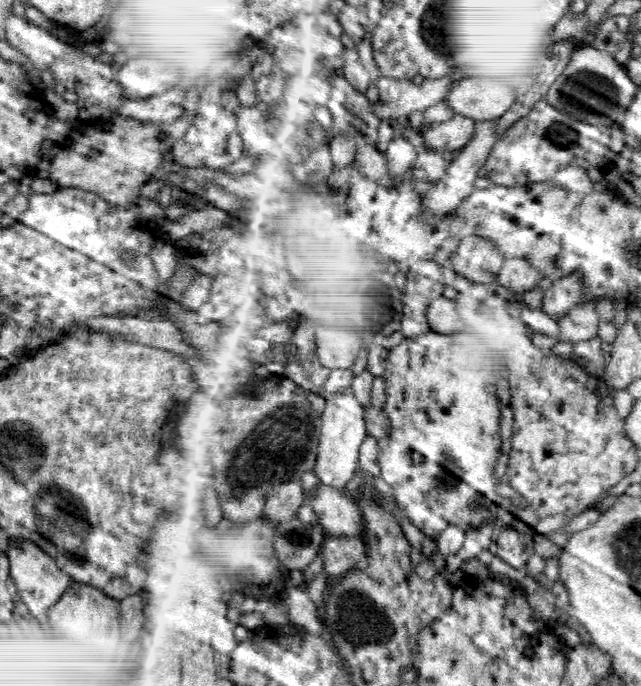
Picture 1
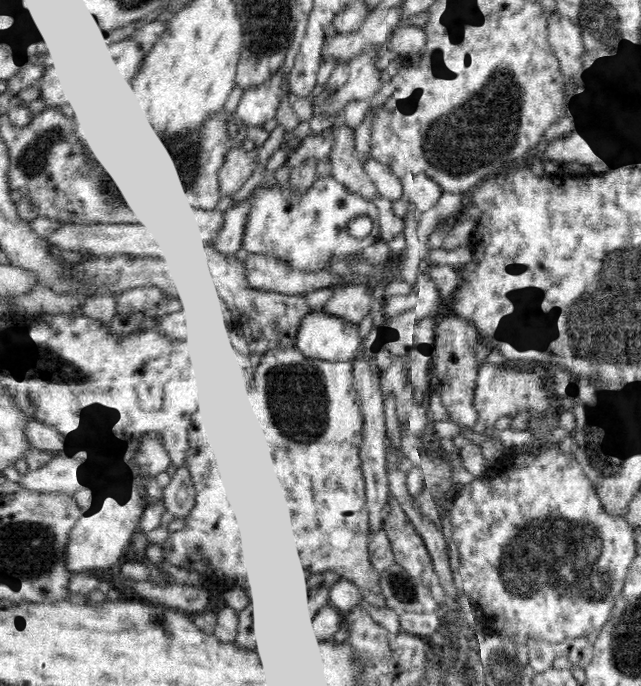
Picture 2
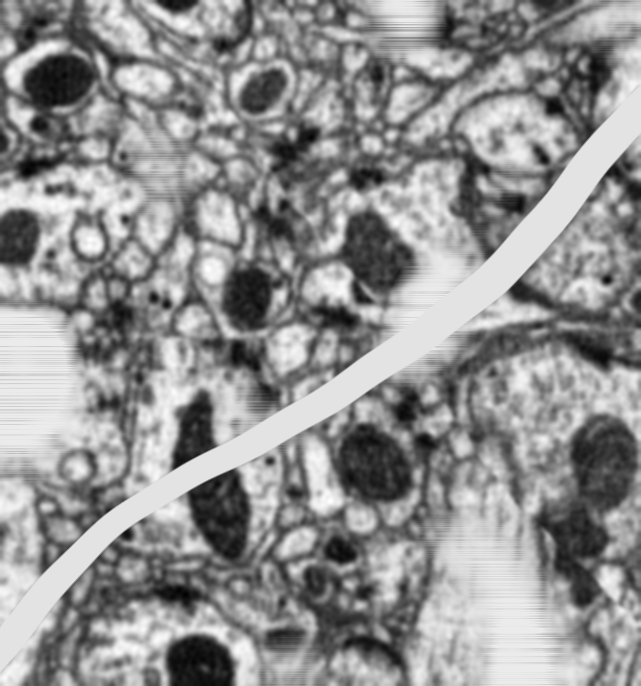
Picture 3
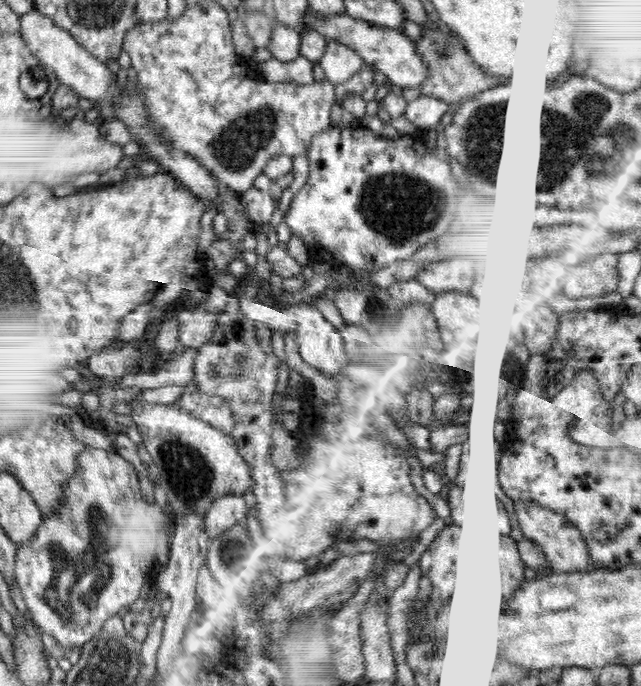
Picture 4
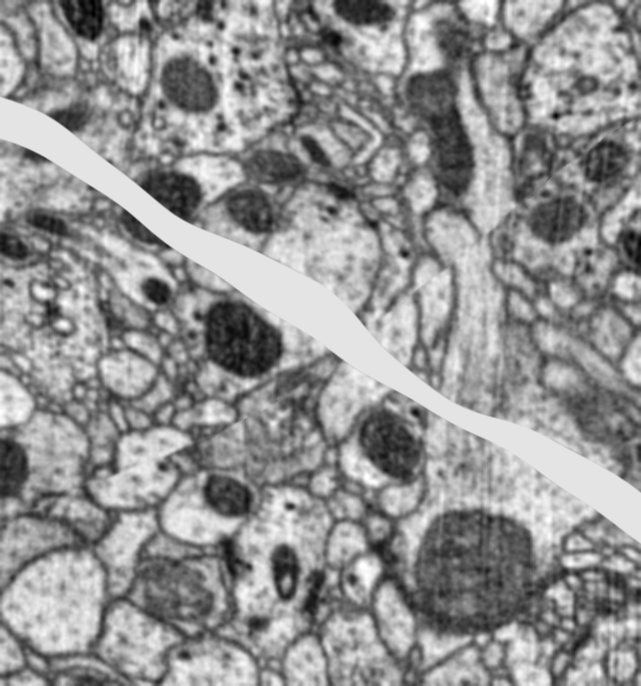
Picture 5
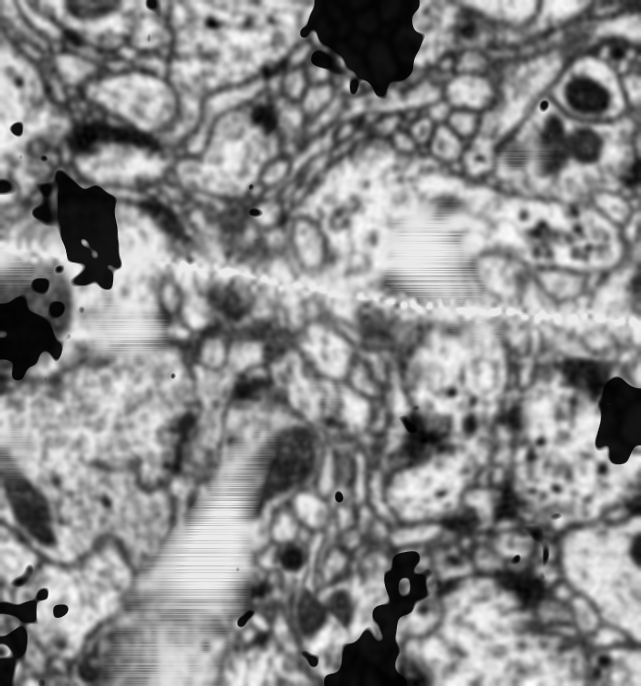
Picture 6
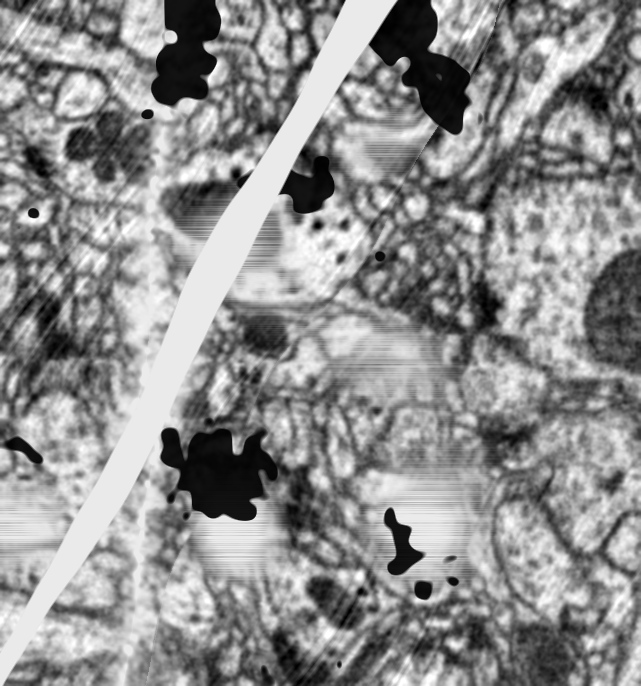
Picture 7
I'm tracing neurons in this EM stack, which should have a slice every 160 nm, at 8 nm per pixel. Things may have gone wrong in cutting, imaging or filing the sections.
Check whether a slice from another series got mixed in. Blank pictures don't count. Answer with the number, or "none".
5

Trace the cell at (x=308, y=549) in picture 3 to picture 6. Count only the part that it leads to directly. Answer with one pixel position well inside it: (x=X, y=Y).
(x=308, y=509)

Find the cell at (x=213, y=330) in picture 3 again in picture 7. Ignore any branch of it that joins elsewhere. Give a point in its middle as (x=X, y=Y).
(x=165, y=307)

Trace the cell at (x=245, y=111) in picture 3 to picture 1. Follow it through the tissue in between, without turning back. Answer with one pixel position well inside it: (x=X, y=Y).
(x=350, y=112)

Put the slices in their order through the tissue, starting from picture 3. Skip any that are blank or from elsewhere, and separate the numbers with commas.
3, 1, 6, 7, 4, 2

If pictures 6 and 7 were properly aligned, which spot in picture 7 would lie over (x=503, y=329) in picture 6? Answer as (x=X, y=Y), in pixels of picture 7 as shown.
(x=123, y=331)

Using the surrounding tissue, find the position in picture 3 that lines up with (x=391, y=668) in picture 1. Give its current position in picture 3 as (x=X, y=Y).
(x=268, y=683)

